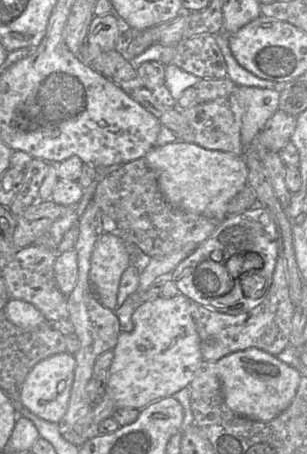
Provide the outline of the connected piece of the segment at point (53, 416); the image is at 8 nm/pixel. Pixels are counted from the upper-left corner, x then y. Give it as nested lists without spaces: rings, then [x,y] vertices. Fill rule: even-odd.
[[[67,352],[52,355],[39,361],[23,382],[20,393],[23,406],[37,417],[58,424],[68,408],[75,366],[74,356]]]

